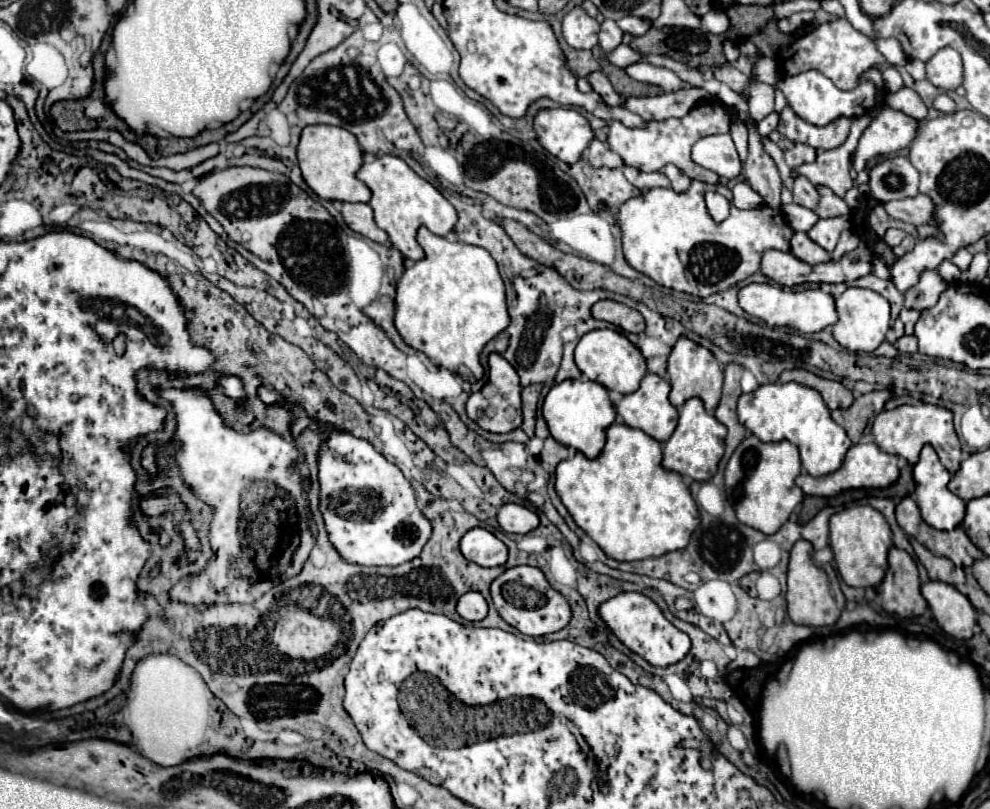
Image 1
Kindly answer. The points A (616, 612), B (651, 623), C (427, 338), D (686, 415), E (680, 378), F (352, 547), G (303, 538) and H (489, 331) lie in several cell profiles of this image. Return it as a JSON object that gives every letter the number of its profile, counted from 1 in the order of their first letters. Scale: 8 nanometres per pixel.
{"A":1,"B":1,"C":2,"D":3,"E":4,"F":5,"G":6,"H":2}

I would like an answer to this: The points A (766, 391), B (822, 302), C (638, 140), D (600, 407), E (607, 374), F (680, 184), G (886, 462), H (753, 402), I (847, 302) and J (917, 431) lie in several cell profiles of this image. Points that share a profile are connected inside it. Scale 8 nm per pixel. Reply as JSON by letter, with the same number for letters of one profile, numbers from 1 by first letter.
{"A":1,"B":2,"C":3,"D":4,"E":5,"F":6,"G":7,"H":1,"I":8,"J":9}

